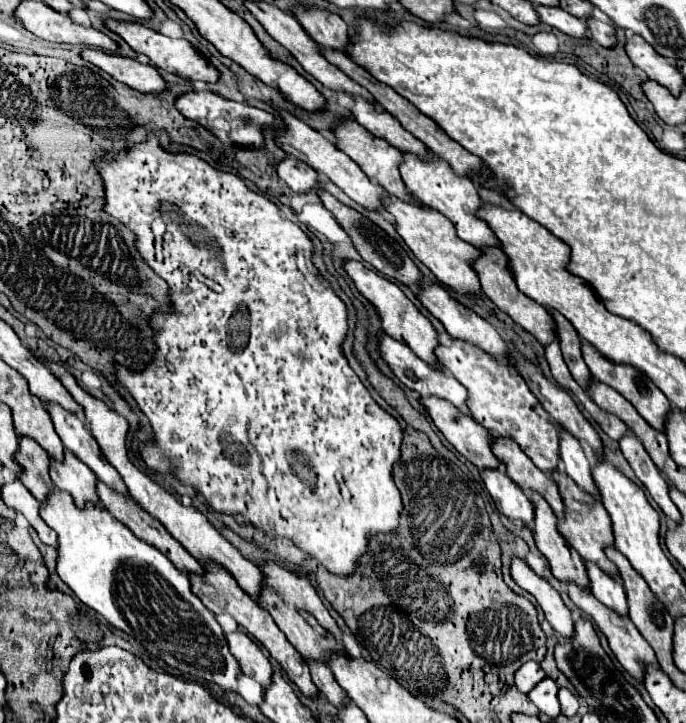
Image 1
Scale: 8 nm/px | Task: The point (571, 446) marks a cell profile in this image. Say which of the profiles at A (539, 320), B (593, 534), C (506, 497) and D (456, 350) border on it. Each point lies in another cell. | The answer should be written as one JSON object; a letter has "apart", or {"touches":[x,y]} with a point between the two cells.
{"A":"apart","B":{"touches":[579,486]},"C":"apart","D":{"touches":[559,448]}}

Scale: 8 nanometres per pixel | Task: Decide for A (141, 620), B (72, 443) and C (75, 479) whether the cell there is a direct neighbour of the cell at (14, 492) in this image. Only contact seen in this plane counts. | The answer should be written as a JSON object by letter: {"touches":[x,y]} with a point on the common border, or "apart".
{"A":{"touches":[48,525]},"B":"apart","C":"apart"}

